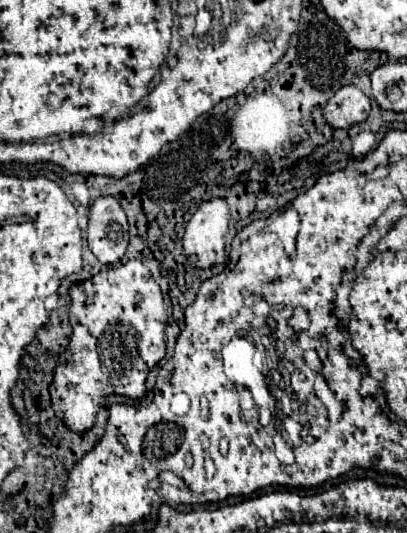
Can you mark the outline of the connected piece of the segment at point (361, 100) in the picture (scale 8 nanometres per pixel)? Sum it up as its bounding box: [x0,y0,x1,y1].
[324,86,370,128]

